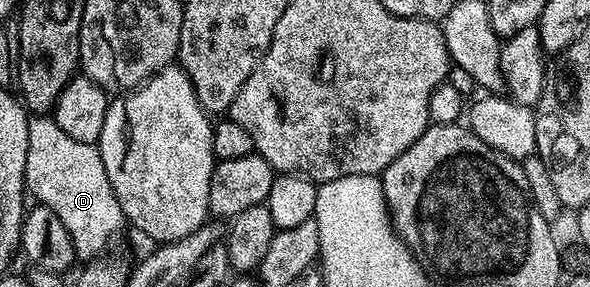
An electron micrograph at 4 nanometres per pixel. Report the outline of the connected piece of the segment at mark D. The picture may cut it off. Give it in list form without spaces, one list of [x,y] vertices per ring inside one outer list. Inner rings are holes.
[[[33,115],[29,119],[29,130],[27,131],[27,167],[25,168],[25,187],[30,194],[37,196],[36,200],[42,205],[46,205],[51,211],[55,211],[55,215],[59,215],[63,227],[67,227],[67,235],[71,235],[71,243],[75,247],[78,258],[82,262],[88,263],[94,259],[100,258],[106,252],[105,248],[109,245],[109,240],[120,231],[121,225],[126,224],[123,211],[119,207],[119,199],[115,199],[115,191],[111,191],[111,179],[107,179],[107,167],[103,167],[103,159],[101,158],[101,150],[97,145],[88,145],[87,143],[79,143],[79,139],[71,139],[71,135],[67,135],[62,131],[56,123],[53,122],[52,116],[49,115]]]

